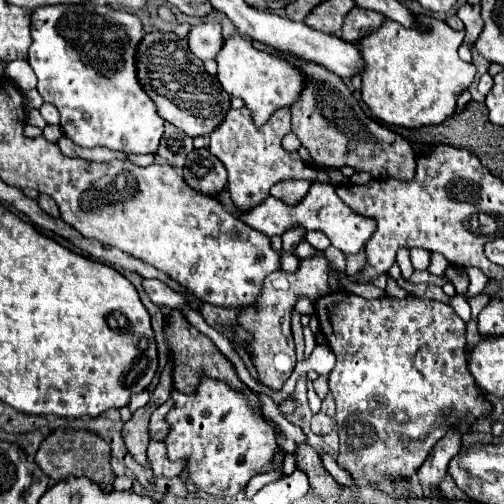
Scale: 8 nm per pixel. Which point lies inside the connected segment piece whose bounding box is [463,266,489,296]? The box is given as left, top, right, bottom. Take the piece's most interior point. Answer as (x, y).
(478, 280)

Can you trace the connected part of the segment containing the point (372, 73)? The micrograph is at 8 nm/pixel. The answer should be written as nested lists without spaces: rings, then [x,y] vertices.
[[[417,16],[417,20],[429,26],[429,32],[403,28],[401,24],[387,20],[383,28],[369,32],[359,42],[367,64],[361,72],[363,102],[375,118],[387,122],[389,126],[403,126],[411,130],[441,124],[453,116],[457,96],[467,90],[475,78],[475,66],[463,62],[457,54],[465,32],[449,28],[439,18]]]

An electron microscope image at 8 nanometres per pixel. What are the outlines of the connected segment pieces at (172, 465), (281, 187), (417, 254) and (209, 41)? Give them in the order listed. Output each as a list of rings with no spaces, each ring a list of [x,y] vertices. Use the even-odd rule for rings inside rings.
[[[151,440],[149,442],[149,450],[147,450],[147,458],[151,462],[151,468],[155,472],[155,476],[165,476],[165,478],[173,478],[179,476],[185,468],[185,460],[175,460],[171,462],[167,456],[167,446],[161,440]]]
[[[285,180],[271,188],[271,196],[289,206],[295,206],[305,198],[311,184],[313,184],[311,180]]]
[[[413,248],[411,250],[411,264],[413,264],[415,270],[427,270],[429,258],[431,258],[431,254],[423,248]]]
[[[203,22],[203,24],[195,24],[189,34],[187,34],[187,44],[189,50],[205,60],[205,58],[215,58],[215,54],[221,50],[221,26],[217,22]]]

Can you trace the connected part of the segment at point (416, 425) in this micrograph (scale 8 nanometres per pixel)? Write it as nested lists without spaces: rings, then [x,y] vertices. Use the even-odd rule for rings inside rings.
[[[343,292],[333,294],[333,302],[331,304],[323,304],[323,298],[315,300],[315,312],[321,324],[321,334],[325,336],[329,348],[333,350],[333,354],[337,356],[335,368],[331,372],[329,378],[329,386],[331,386],[331,394],[335,398],[337,404],[337,432],[339,432],[339,458],[337,464],[341,468],[345,468],[347,472],[351,472],[351,476],[357,480],[367,480],[369,484],[379,484],[381,480],[399,480],[399,478],[411,478],[413,472],[417,472],[421,468],[421,464],[425,462],[427,454],[431,452],[431,448],[437,444],[437,440],[441,440],[441,436],[445,436],[445,432],[453,426],[459,426],[463,432],[467,432],[471,428],[471,424],[485,416],[489,412],[489,402],[485,400],[485,396],[477,390],[473,376],[469,374],[466,358],[466,338],[465,338],[465,322],[453,312],[451,306],[443,304],[443,302],[435,302],[435,300],[423,300],[417,296],[407,296],[407,298],[389,298],[383,296],[381,300],[365,300],[361,296],[347,296]]]

